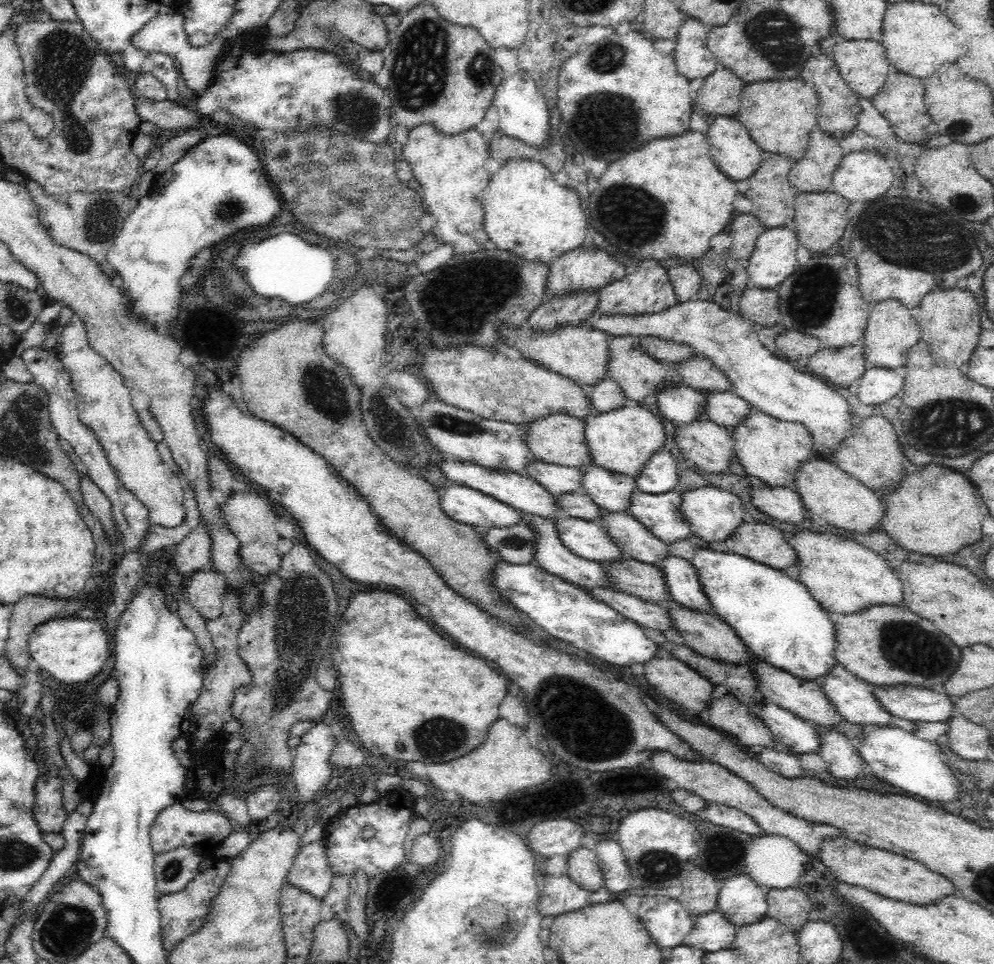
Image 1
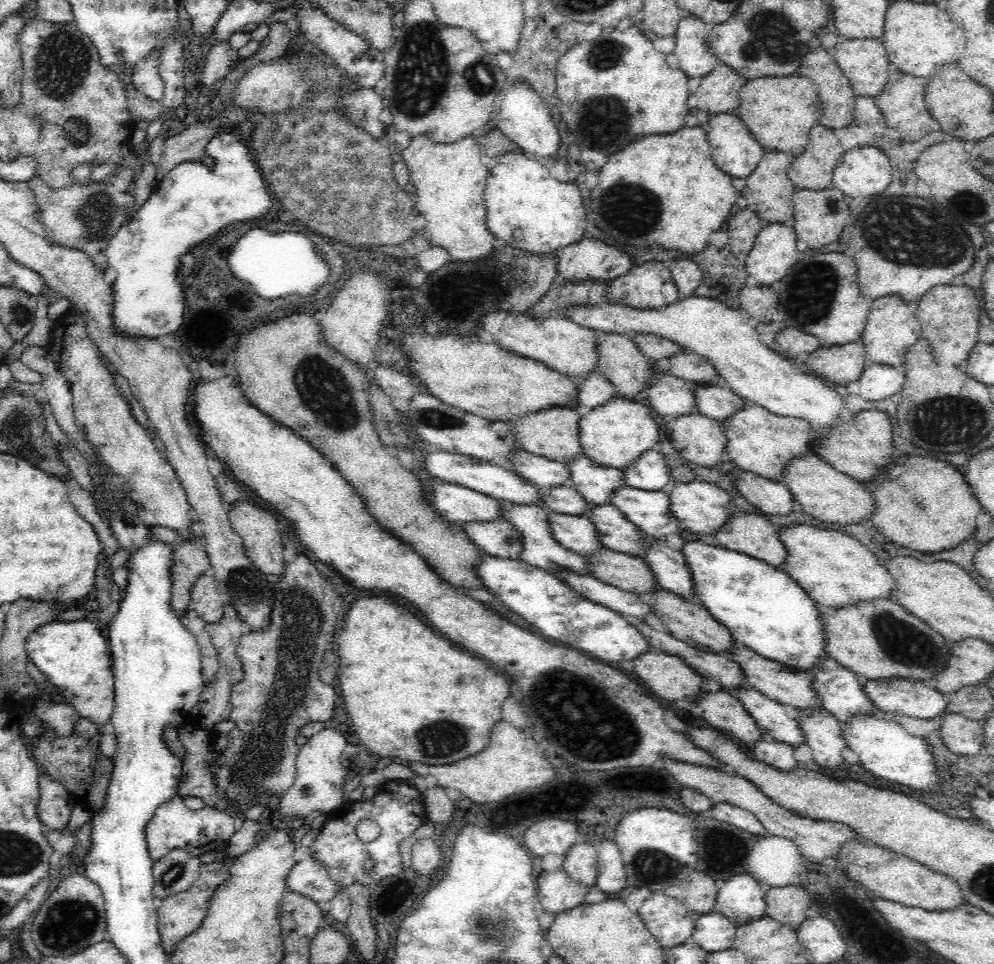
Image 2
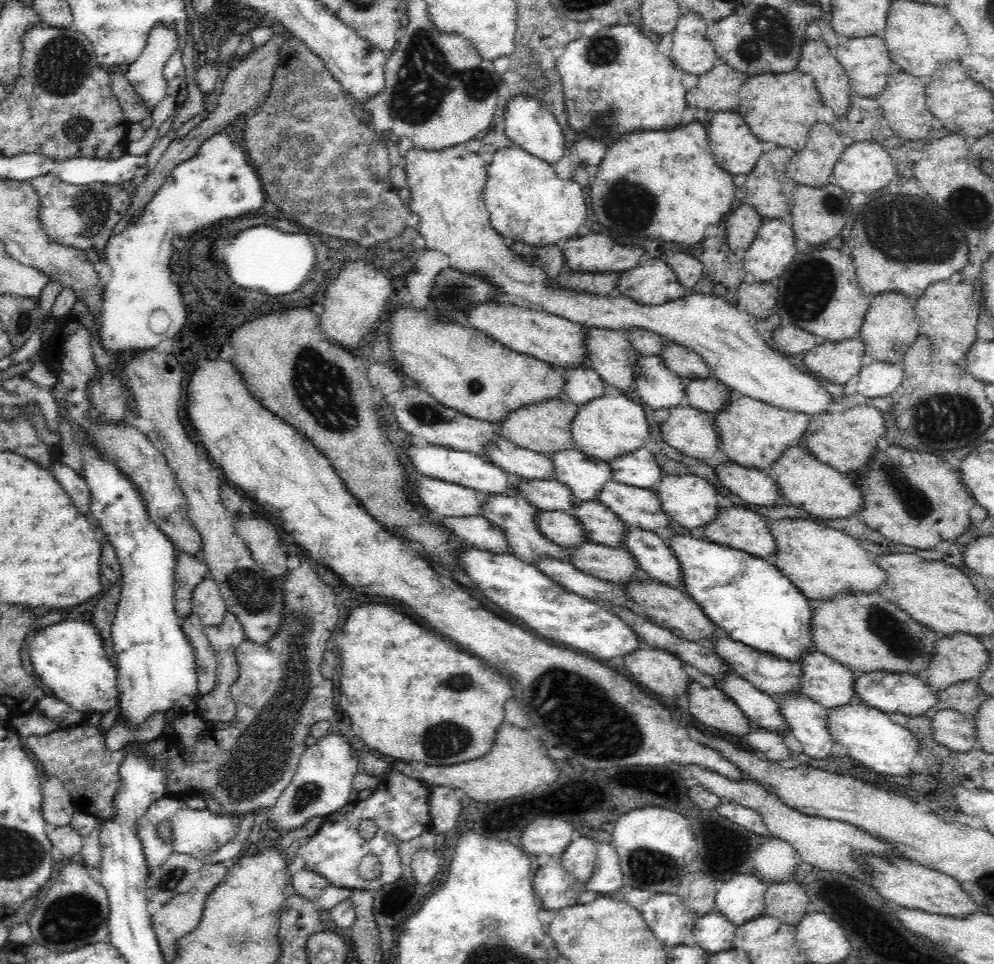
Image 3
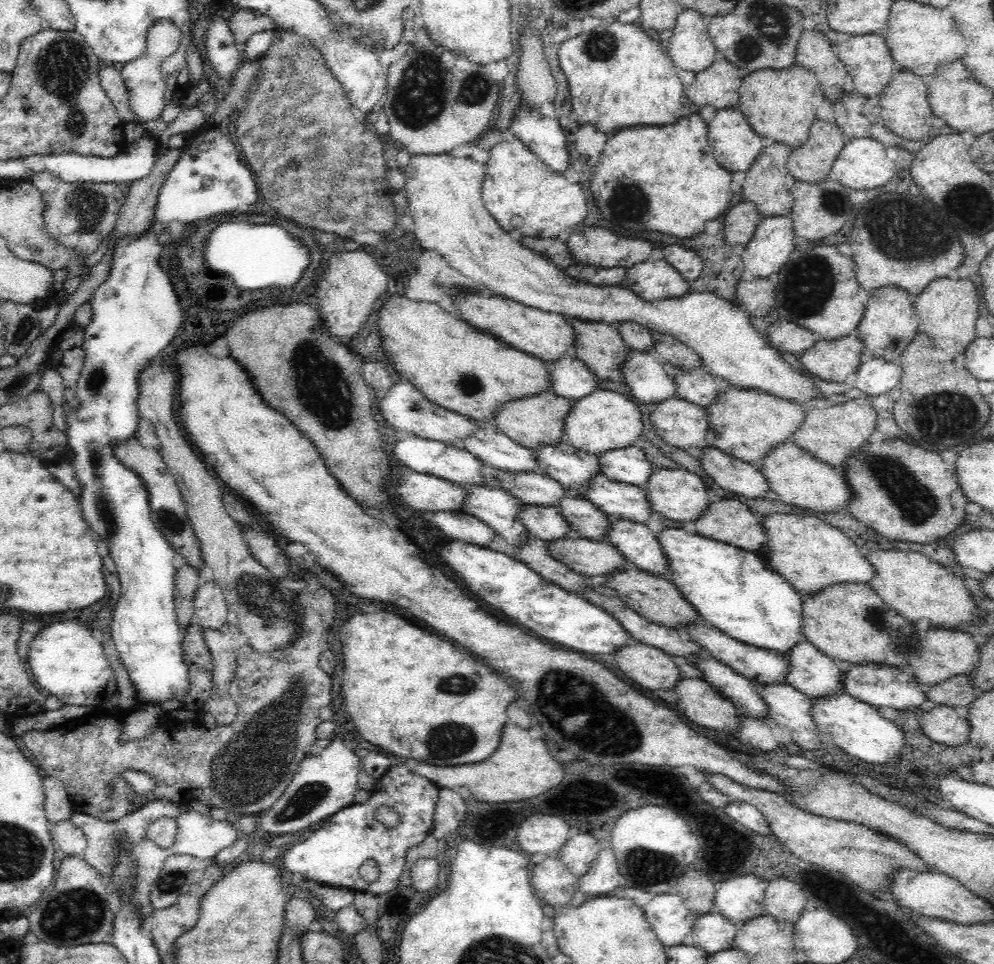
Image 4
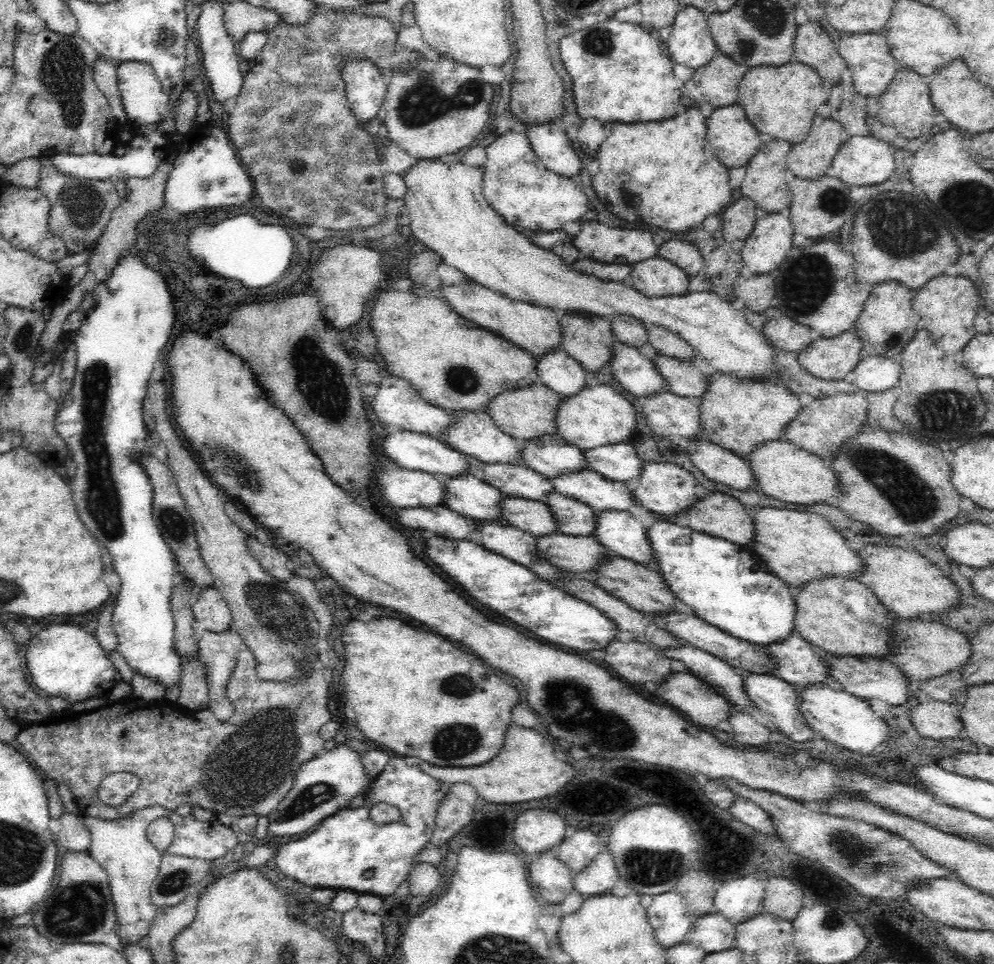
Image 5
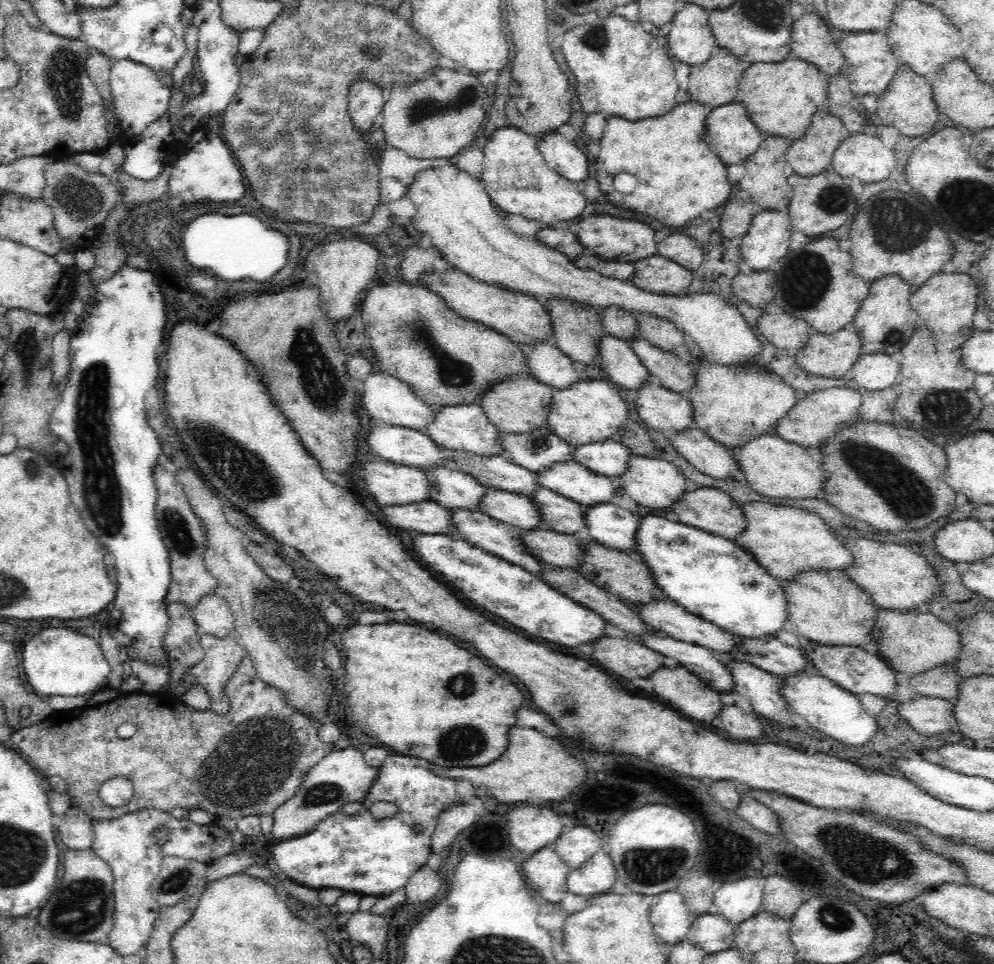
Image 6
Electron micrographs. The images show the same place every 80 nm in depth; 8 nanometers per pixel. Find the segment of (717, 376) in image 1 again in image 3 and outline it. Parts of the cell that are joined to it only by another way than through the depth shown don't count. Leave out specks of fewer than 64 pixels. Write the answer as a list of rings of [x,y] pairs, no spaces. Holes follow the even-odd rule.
[[[666,340],[667,345],[661,354],[663,363],[682,380],[715,378],[704,359],[694,351]]]

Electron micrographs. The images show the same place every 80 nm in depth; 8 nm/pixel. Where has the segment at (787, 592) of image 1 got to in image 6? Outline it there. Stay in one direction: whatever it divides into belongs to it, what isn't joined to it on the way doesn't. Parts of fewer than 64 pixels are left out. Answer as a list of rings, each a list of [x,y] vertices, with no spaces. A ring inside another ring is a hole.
[[[655,515],[644,517],[642,522],[639,522],[636,540],[640,559],[651,570],[655,583],[668,600],[682,605],[688,612],[738,637],[760,638],[782,630],[788,618],[784,589],[776,578],[768,574],[752,555],[734,541]]]

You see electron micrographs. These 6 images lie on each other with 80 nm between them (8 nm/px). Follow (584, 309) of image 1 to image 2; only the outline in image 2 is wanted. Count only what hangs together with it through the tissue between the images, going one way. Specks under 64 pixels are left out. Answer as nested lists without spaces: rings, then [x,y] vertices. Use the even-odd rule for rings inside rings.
[[[555,280],[547,293],[534,305],[531,315],[536,321],[546,320],[554,316],[566,319],[566,310],[570,308],[592,308],[598,304],[606,303],[606,286],[608,283],[598,281],[584,281],[570,283]]]

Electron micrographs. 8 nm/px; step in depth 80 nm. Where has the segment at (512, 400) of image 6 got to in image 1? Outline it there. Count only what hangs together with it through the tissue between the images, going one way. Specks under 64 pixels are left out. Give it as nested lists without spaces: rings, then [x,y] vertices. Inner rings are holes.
[[[558,413],[533,422],[529,426],[528,446],[539,461],[583,470],[594,465],[586,440],[585,421],[570,414]]]

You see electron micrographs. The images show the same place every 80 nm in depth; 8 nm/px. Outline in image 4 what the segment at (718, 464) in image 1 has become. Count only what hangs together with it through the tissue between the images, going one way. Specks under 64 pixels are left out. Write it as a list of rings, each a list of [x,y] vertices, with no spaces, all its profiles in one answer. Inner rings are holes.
[[[670,398],[652,405],[650,420],[653,429],[666,444],[676,446],[680,449],[701,448],[704,450],[711,445],[708,443],[706,435],[709,431],[707,412],[700,405],[692,404],[679,398]]]

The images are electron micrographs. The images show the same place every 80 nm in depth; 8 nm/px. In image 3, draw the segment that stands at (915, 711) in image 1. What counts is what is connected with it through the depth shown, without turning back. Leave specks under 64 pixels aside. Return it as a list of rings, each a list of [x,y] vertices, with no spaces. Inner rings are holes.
[[[861,673],[856,674],[854,690],[861,698],[862,704],[869,708],[881,710],[884,714],[898,713],[905,716],[926,716],[928,711],[939,702],[937,693],[932,691],[926,681],[916,675],[906,673]]]

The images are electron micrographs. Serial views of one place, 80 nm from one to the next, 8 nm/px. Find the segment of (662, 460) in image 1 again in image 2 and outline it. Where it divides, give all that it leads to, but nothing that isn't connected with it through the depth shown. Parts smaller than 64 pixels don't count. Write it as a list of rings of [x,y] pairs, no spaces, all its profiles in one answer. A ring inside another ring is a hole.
[[[661,449],[648,450],[624,470],[625,484],[638,490],[659,491],[673,483],[671,467]]]

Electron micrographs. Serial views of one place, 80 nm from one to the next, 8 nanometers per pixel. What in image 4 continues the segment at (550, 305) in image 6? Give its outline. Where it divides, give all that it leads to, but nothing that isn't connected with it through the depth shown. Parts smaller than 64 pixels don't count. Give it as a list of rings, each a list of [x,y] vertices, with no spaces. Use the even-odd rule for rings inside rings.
[[[567,319],[575,332],[575,350],[573,355],[580,359],[600,381],[612,380],[610,372],[620,370],[632,350],[624,342],[617,326],[608,323]]]

